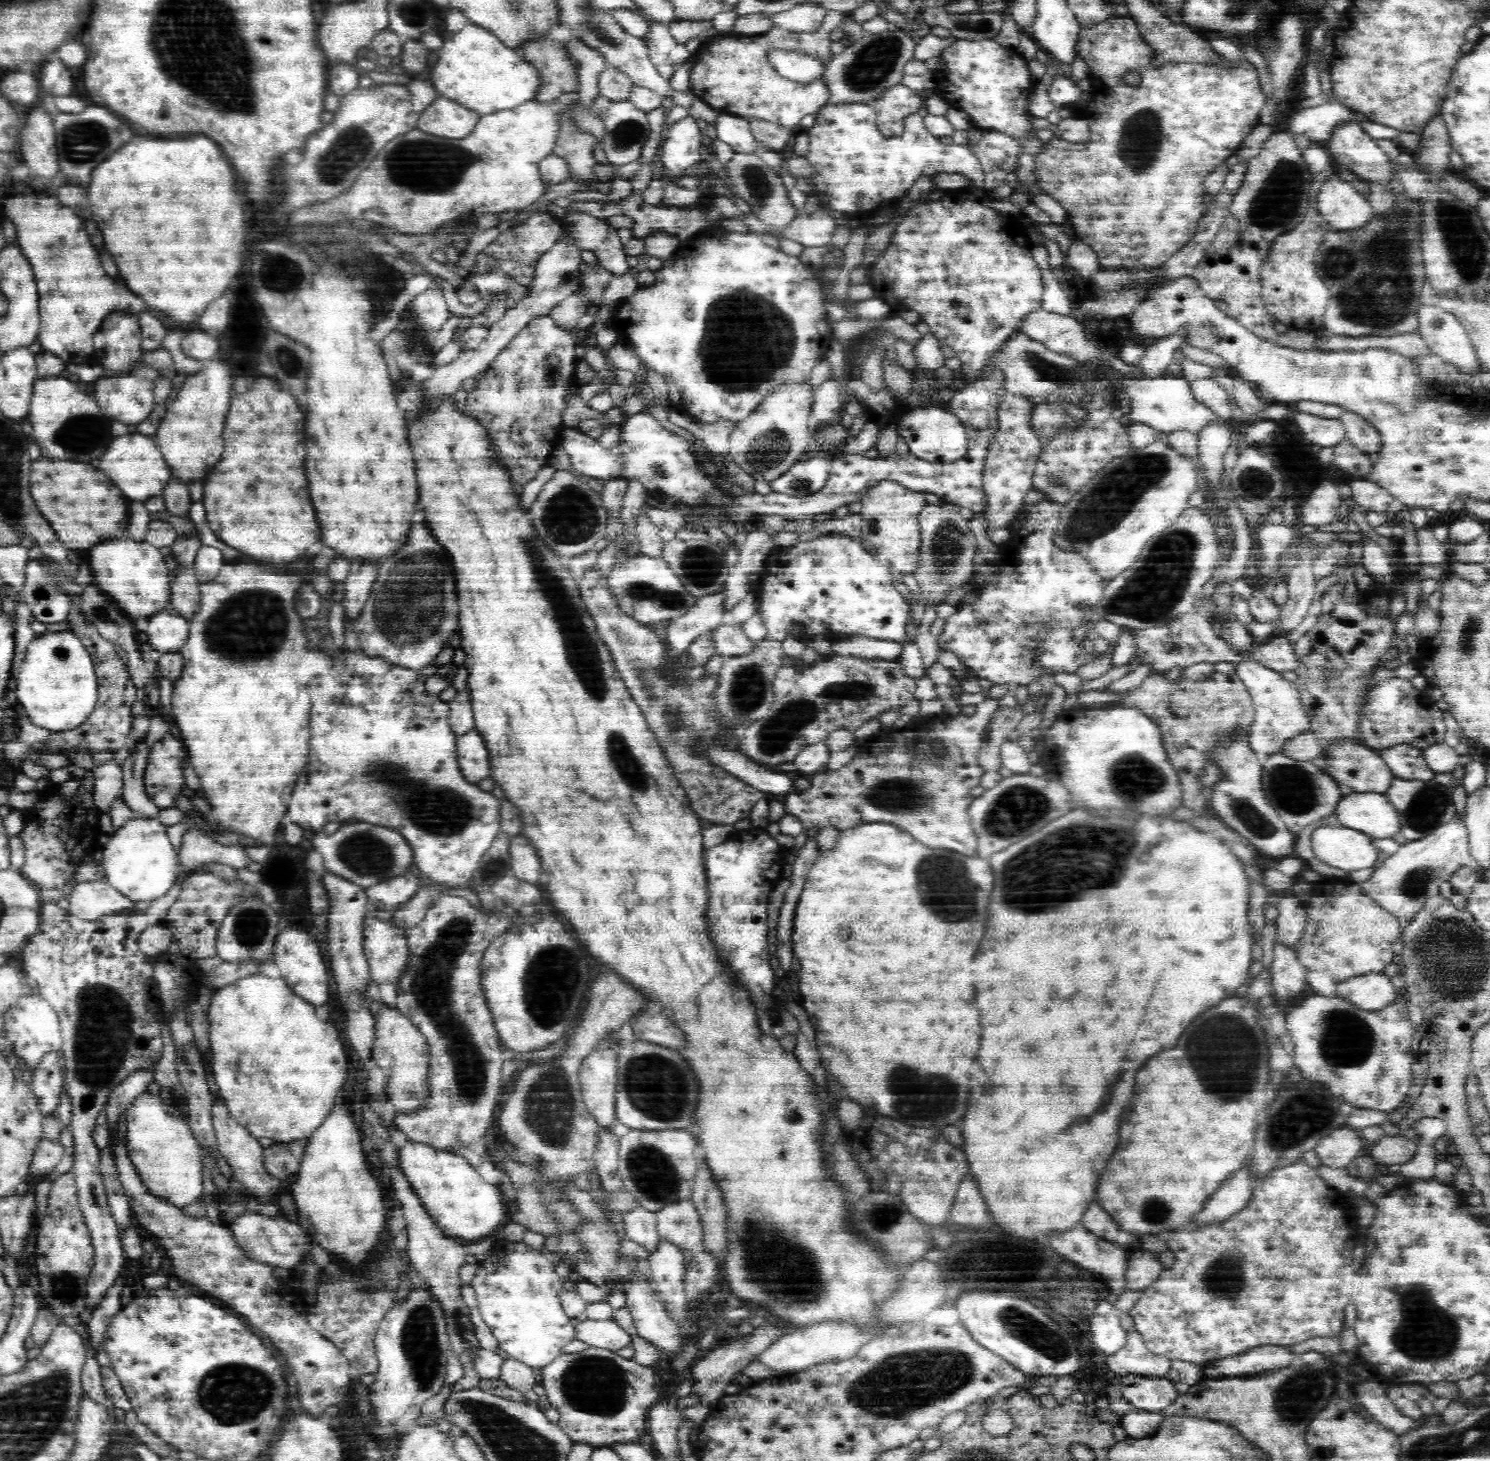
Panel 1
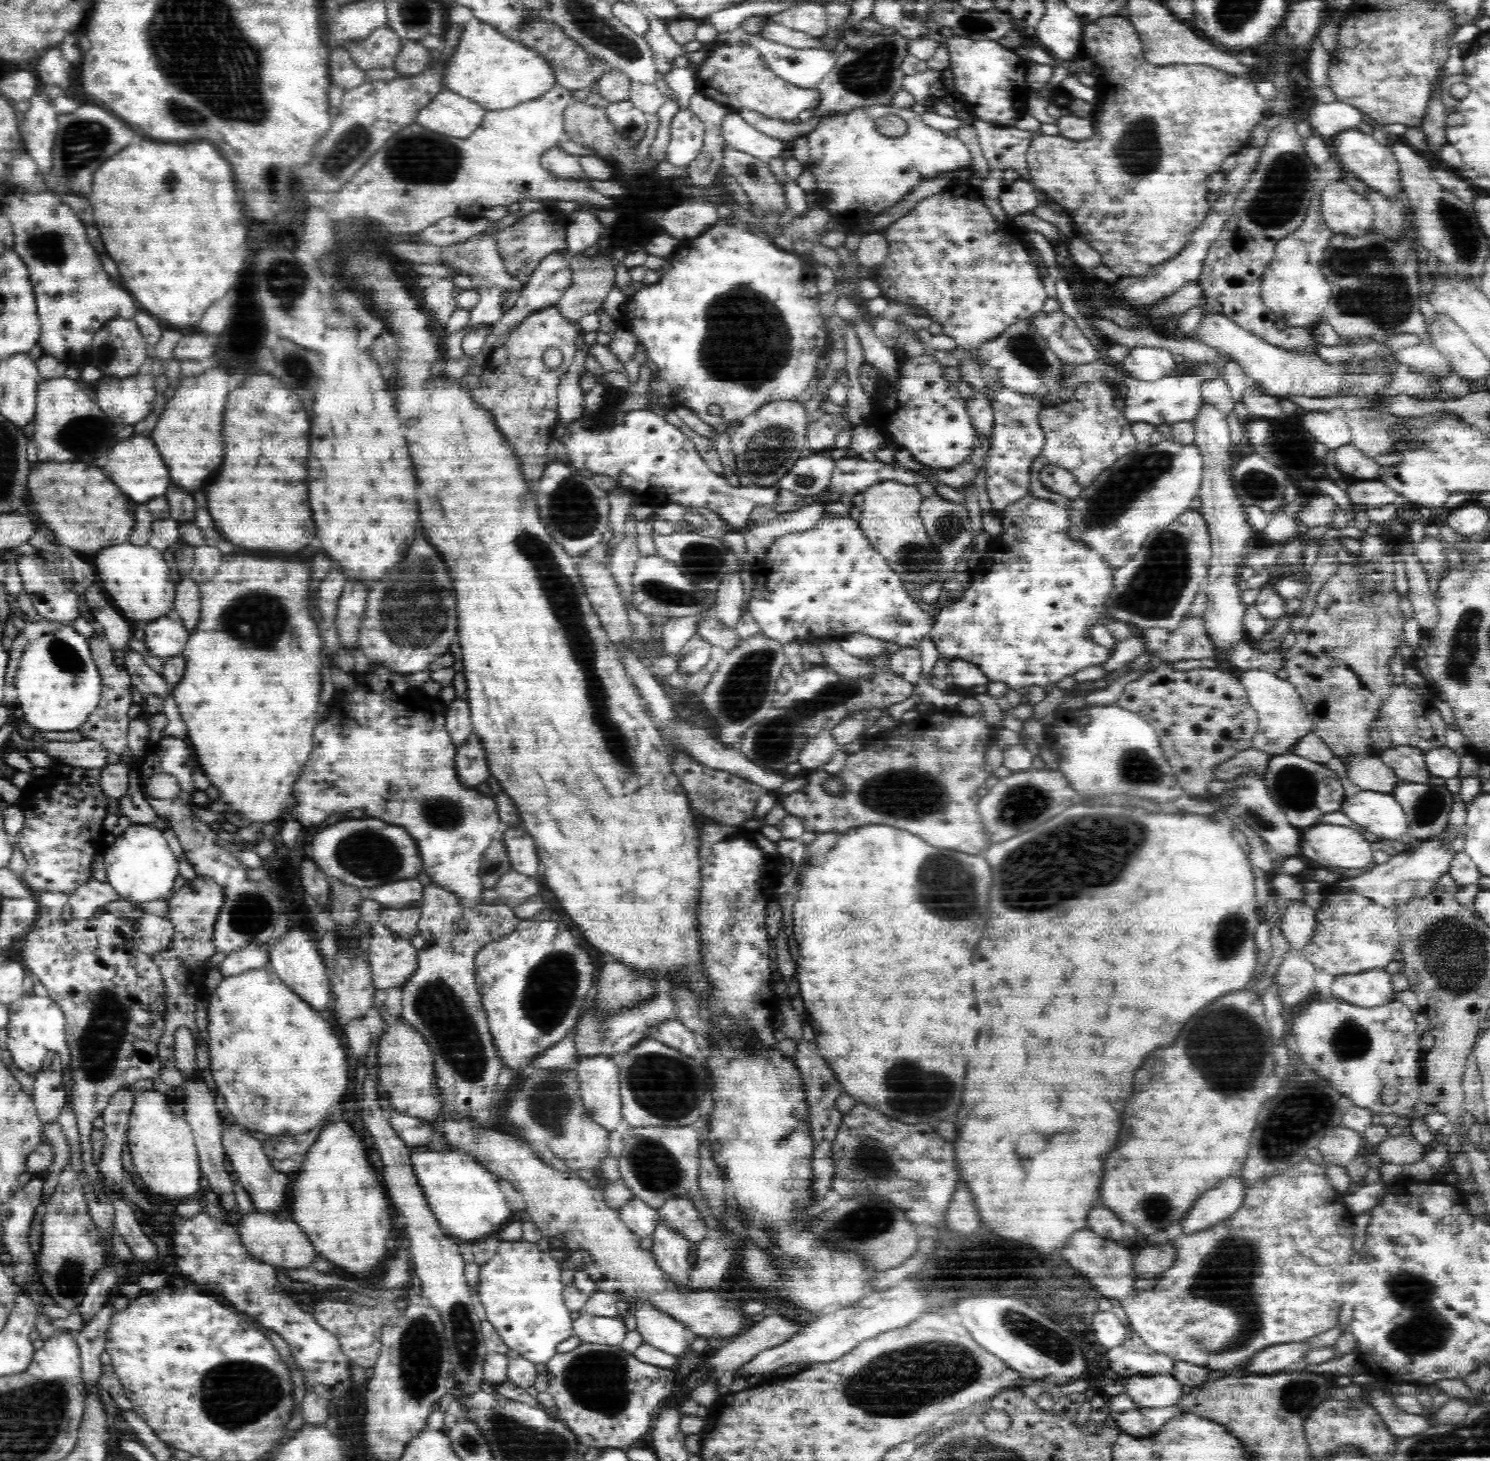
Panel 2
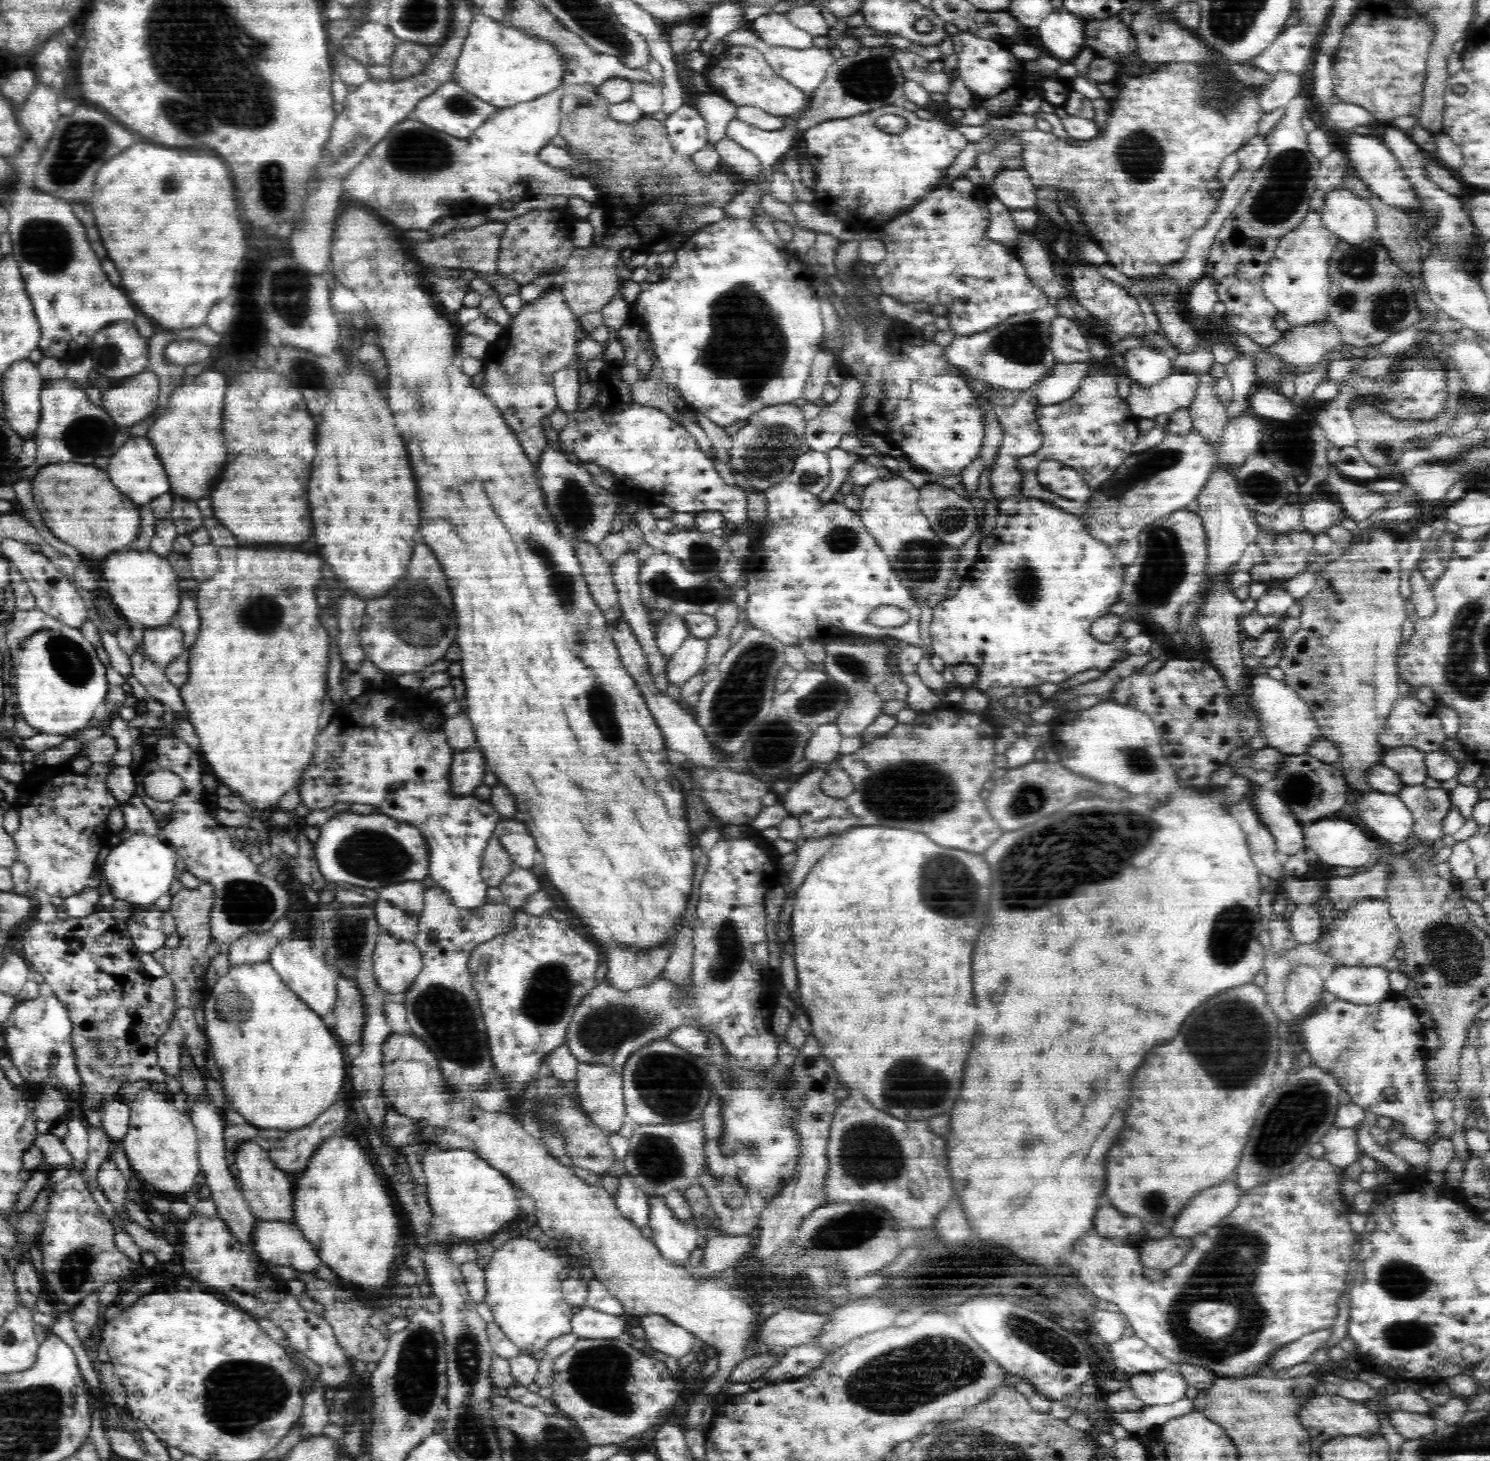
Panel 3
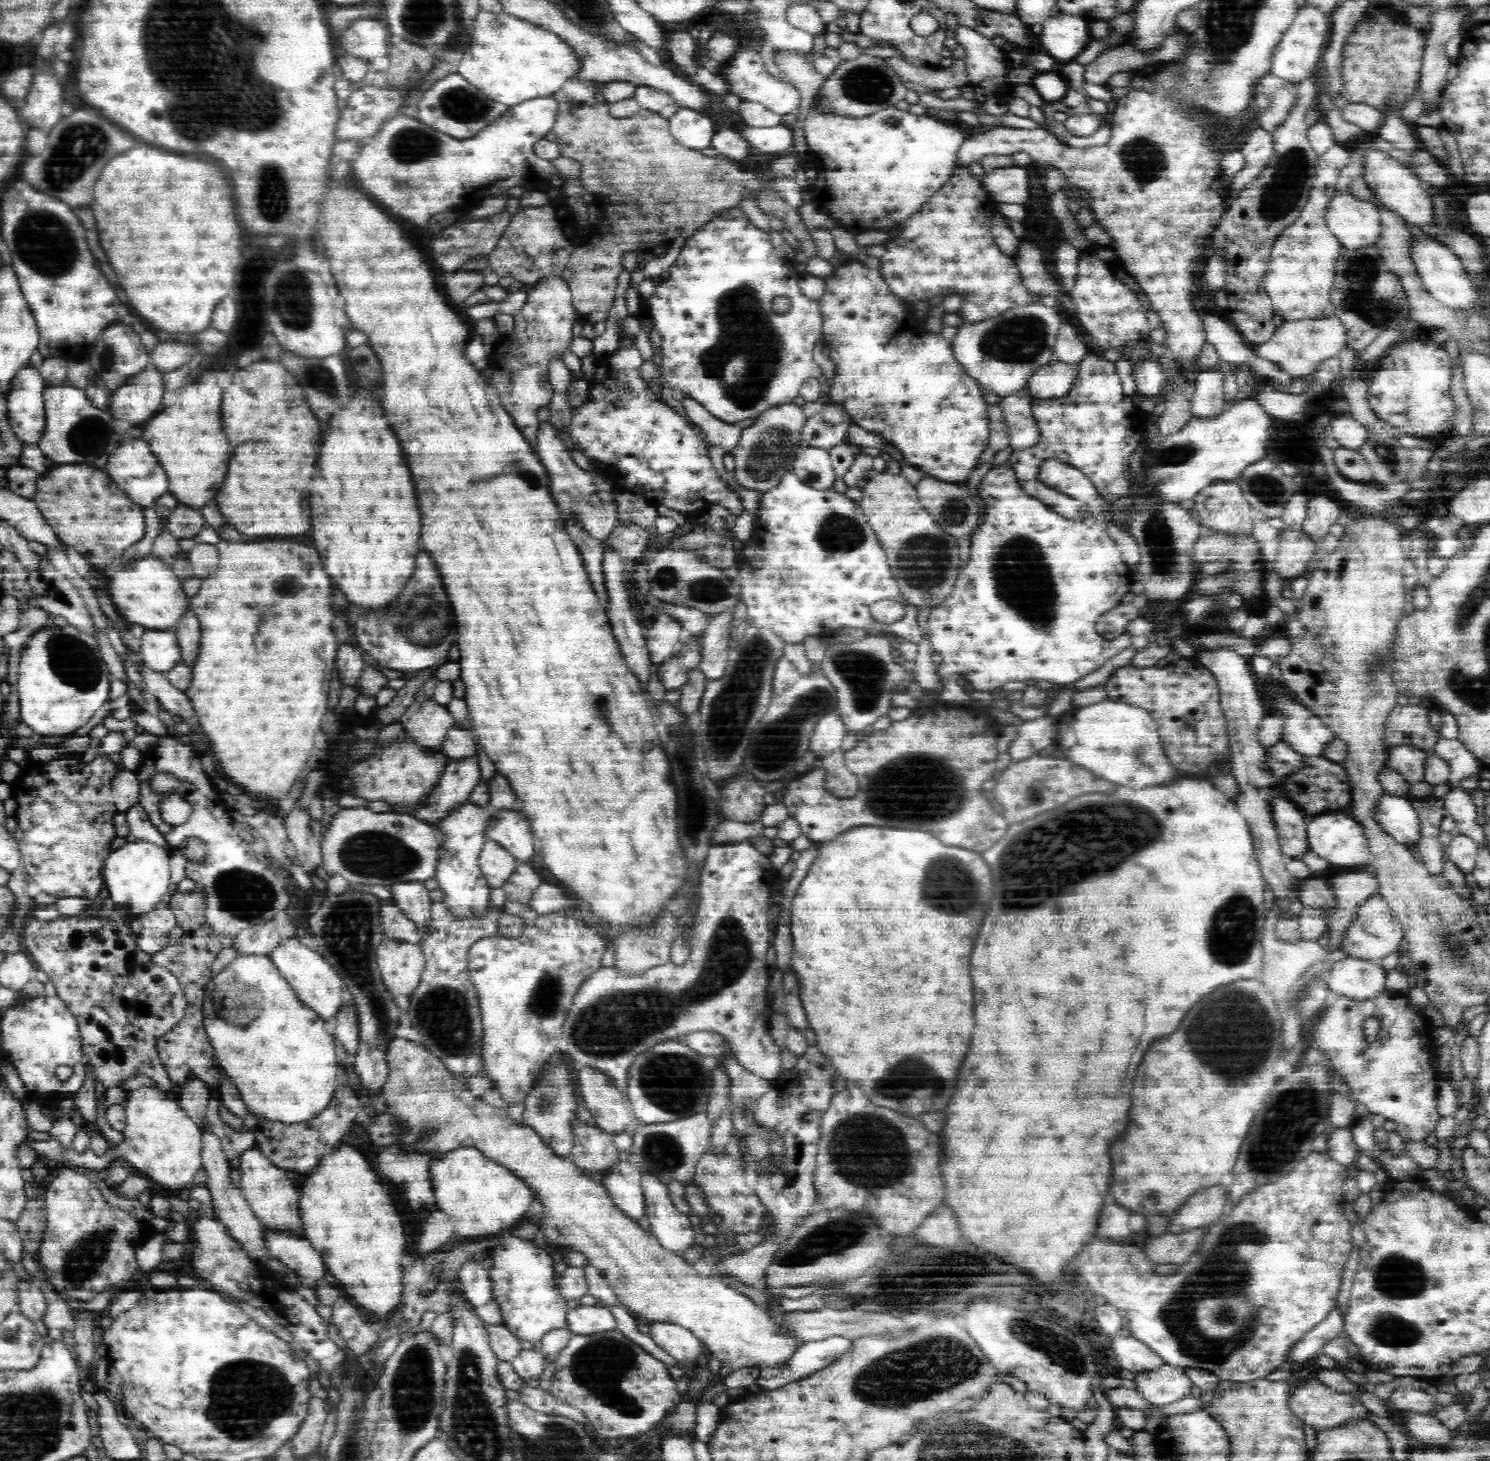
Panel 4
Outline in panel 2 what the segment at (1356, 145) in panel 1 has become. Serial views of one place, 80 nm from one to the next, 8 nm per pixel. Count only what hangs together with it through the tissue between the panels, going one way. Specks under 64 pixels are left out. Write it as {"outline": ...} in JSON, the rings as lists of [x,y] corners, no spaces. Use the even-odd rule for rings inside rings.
{"outline":[[[1352,128],[1352,130],[1344,130],[1339,133],[1330,148],[1343,170],[1351,172],[1356,178],[1363,180],[1372,190],[1378,191],[1388,198],[1396,197],[1400,191],[1403,191],[1399,177],[1399,164],[1390,145],[1384,146],[1378,143],[1374,136],[1363,134],[1357,128]]]}

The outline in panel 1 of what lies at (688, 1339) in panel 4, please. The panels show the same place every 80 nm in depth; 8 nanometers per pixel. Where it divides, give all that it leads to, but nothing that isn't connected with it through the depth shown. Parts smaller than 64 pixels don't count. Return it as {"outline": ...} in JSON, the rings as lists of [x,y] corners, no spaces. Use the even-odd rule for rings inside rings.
{"outline":[[[634,1282],[628,1284],[625,1288],[625,1294],[627,1295],[625,1306],[628,1307],[633,1316],[639,1336],[654,1344],[658,1349],[664,1350],[667,1355],[679,1353],[685,1344],[682,1344],[678,1321],[669,1317],[669,1314],[665,1311],[663,1301],[658,1300],[657,1296],[652,1294],[651,1286],[644,1284],[644,1282]]]}

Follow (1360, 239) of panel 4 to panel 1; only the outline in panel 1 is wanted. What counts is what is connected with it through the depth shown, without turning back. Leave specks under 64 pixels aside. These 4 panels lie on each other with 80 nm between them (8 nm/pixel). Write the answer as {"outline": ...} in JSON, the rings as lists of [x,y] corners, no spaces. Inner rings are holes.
{"outline":[[[1332,175],[1320,187],[1317,196],[1319,213],[1328,221],[1331,231],[1352,231],[1375,216],[1370,201],[1354,185]]]}

